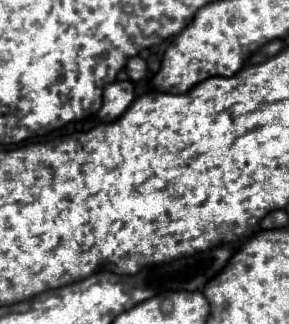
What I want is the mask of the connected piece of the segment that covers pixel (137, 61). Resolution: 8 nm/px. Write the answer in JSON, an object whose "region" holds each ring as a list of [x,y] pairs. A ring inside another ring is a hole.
{"region":[[[133,57],[127,63],[127,73],[131,77],[131,81],[141,81],[147,75],[147,65],[141,57]]]}

